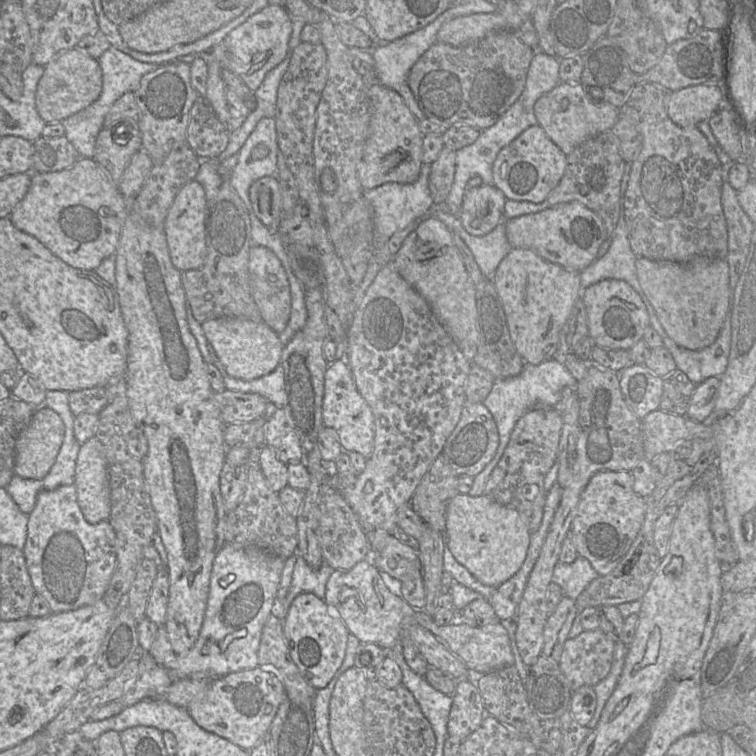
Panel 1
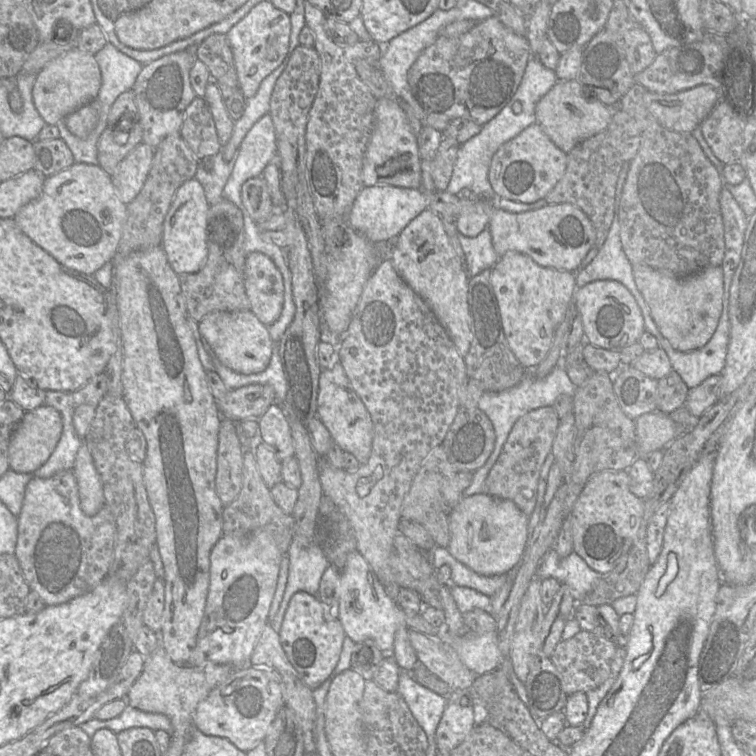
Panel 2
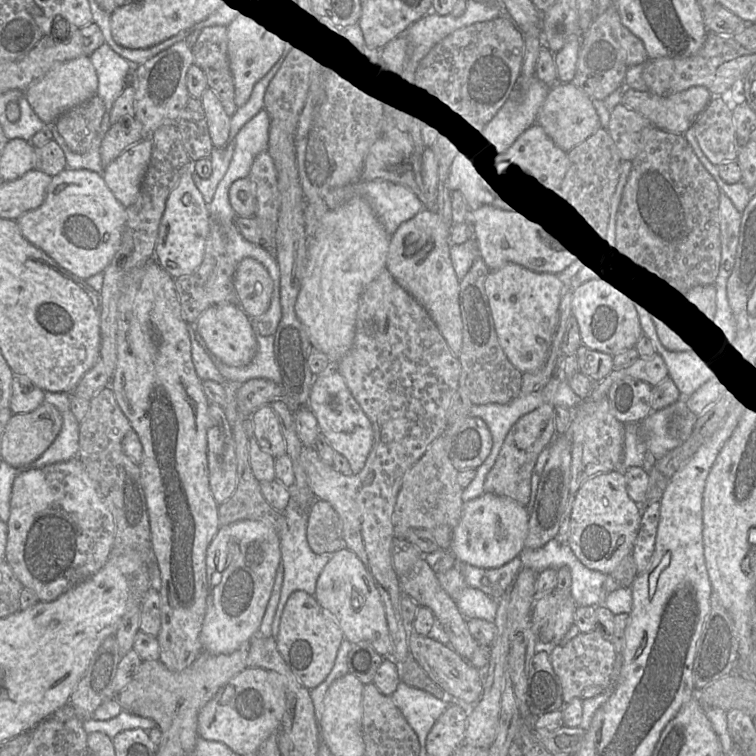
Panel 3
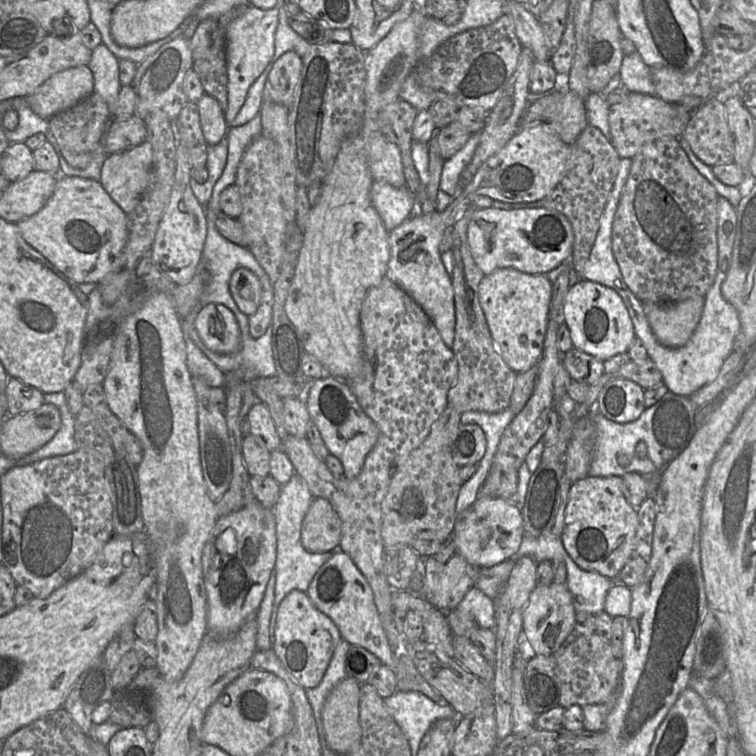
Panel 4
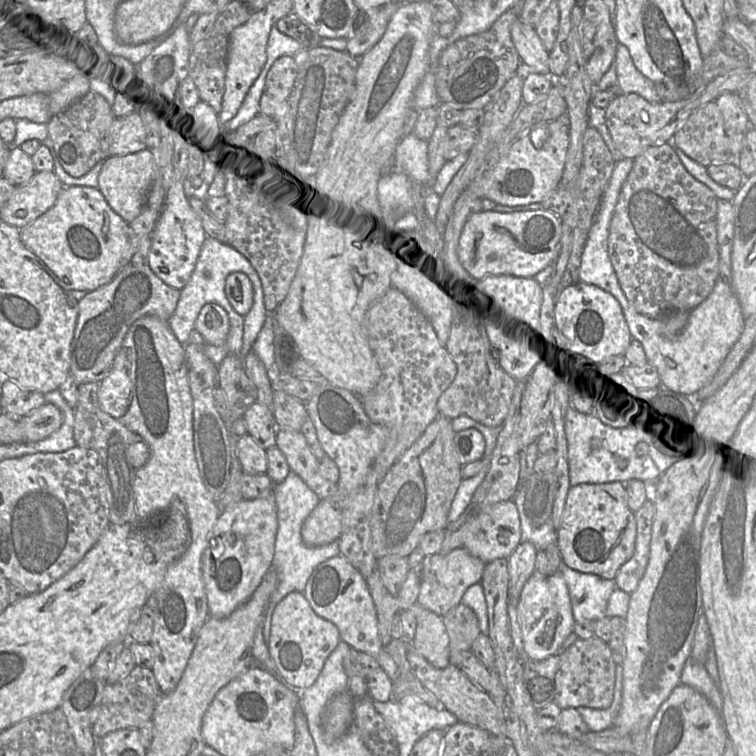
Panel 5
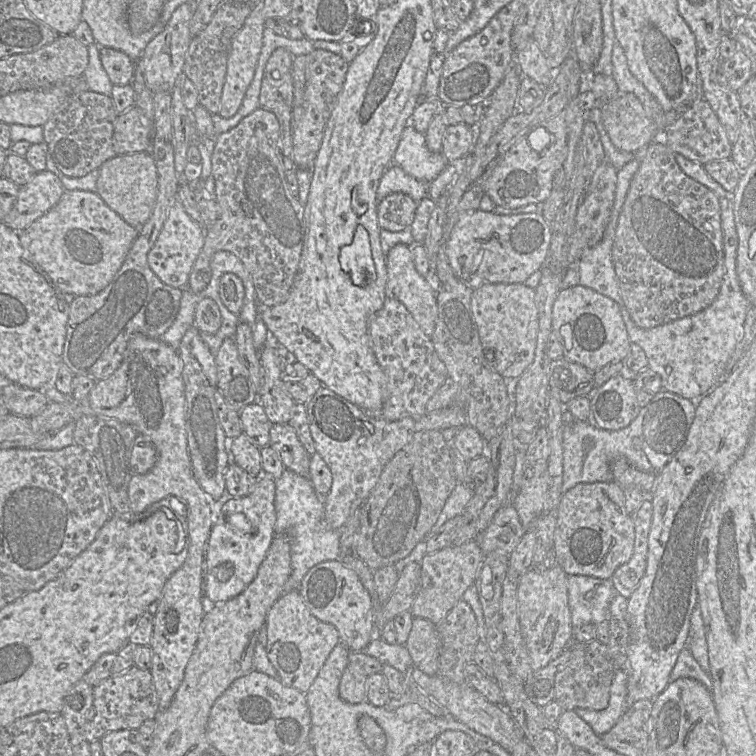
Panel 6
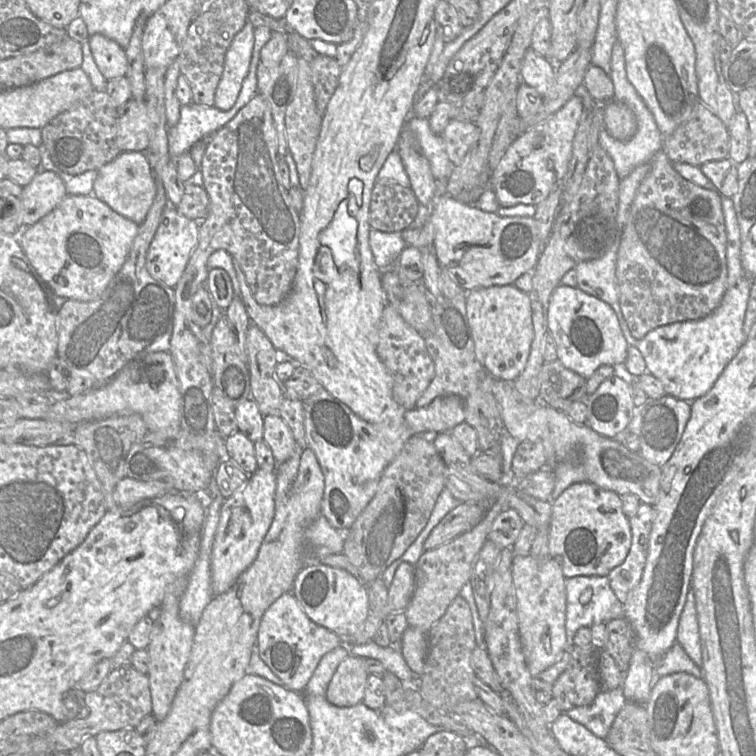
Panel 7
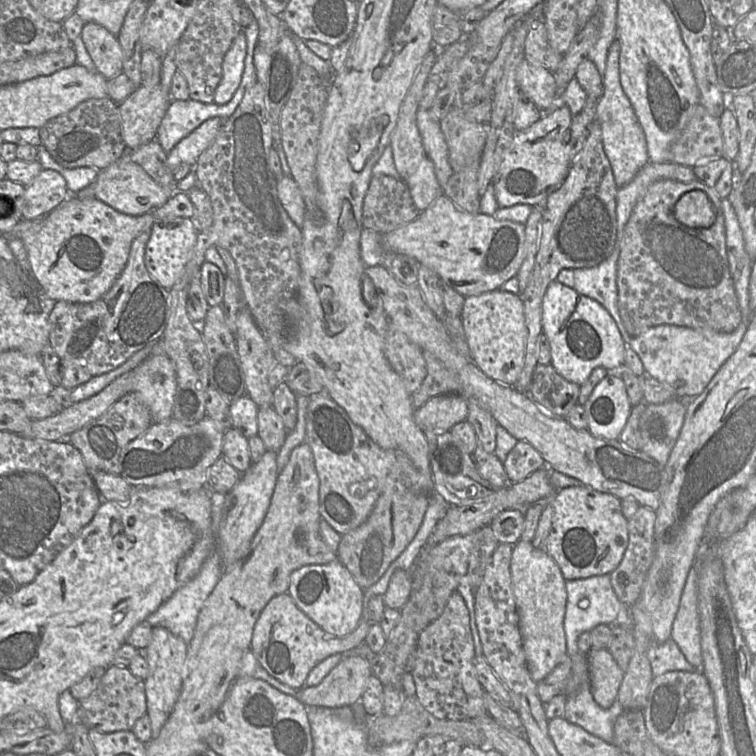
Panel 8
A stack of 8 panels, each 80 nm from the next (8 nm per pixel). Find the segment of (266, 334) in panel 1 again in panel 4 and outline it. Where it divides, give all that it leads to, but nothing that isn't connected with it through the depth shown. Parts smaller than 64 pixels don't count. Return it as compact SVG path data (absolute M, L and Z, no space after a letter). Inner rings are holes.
M209 303L199 311L194 327L211 351L233 354L240 348L241 332L234 313L219 303Z

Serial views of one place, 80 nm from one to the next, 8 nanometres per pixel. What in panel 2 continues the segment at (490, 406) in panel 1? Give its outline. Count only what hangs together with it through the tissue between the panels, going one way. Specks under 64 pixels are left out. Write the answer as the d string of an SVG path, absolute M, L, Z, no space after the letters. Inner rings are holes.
M559 364L544 378L537 378L530 371L527 371L520 383L513 388L497 393L484 392L477 408L488 416L494 428L496 440L491 454L498 455L501 453L513 425L520 417L538 408L553 406L561 394L573 397L576 388L569 379L565 367Z

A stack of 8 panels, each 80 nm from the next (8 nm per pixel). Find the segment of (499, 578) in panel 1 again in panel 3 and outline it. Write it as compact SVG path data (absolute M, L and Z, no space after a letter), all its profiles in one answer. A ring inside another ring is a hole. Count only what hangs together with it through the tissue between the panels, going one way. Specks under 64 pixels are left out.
M483 493L463 502L461 517L454 528L449 551L458 562L478 568L498 568L523 550L528 532L527 509L516 501L492 493Z

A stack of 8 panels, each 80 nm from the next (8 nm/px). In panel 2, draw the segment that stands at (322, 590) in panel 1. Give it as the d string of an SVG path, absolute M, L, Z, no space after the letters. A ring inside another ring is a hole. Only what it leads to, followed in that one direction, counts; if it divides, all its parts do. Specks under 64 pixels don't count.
M296 534L285 556L289 558L288 581L278 612L271 621L271 626L278 633L292 596L303 591L318 597L322 575L331 564L320 544L302 546L296 540Z

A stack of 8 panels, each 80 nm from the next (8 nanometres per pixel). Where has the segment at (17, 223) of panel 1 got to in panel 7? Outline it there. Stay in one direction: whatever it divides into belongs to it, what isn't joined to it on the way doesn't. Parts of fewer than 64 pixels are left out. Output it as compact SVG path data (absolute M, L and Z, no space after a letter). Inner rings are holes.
M67 195L37 223L20 231L19 243L29 262L53 292L68 300L93 301L101 296L127 259L139 225L89 195Z

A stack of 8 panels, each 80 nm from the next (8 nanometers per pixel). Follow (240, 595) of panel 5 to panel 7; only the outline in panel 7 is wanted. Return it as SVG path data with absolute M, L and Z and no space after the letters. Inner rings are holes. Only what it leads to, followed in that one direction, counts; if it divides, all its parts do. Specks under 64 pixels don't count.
M259 467L247 483L226 498L211 552L213 595L228 591L238 577L253 563L275 515L276 469Z

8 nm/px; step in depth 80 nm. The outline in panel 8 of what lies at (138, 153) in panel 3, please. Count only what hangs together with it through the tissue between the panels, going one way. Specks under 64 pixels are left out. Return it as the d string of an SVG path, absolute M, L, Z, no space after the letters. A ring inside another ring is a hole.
M126 146L125 154L99 171L95 180L95 198L118 212L131 216L140 216L164 205L170 196L172 195L168 195L139 164L130 159Z

